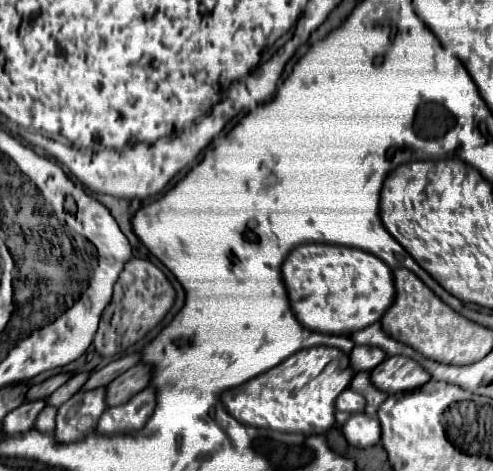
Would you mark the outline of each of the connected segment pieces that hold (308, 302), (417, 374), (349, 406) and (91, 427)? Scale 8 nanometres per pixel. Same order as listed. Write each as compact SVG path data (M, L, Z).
M323 243L299 245L287 255L281 269L291 309L299 323L311 331L351 335L381 321L395 299L393 271L381 259L355 247Z
M395 355L387 357L371 371L371 381L379 391L393 395L399 391L413 391L421 387L423 383L431 381L431 375L413 359Z
M345 389L337 399L337 409L349 411L349 413L363 413L365 411L365 397L351 391L351 389Z
M97 387L91 391L77 391L69 401L65 401L57 411L57 427L55 437L61 443L79 441L91 431L95 431L95 423L99 415L107 409L105 403L105 387Z

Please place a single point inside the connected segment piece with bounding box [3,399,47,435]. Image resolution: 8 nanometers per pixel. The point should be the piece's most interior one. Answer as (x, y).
(23, 418)

